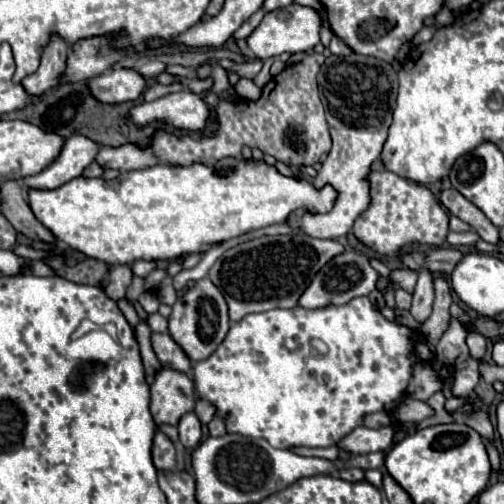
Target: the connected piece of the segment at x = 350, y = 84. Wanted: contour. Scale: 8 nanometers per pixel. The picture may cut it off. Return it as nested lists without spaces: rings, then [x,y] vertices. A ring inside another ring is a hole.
[[[357,53],[345,55],[345,57],[329,55],[325,59],[321,71],[319,71],[317,83],[319,83],[319,93],[321,93],[321,101],[323,101],[323,107],[325,107],[327,123],[329,123],[329,129],[331,129],[333,147],[331,147],[327,159],[323,161],[321,171],[313,179],[313,185],[315,187],[331,185],[337,191],[337,199],[333,203],[333,209],[327,211],[325,215],[309,215],[309,211],[297,211],[297,215],[289,215],[287,225],[291,229],[299,229],[301,233],[307,233],[309,237],[337,239],[337,237],[343,237],[351,231],[355,219],[369,205],[369,183],[365,181],[365,177],[371,169],[371,163],[379,159],[381,147],[387,139],[387,129],[391,125],[393,111],[395,111],[395,99],[397,99],[397,73],[391,67],[391,63],[377,59],[377,57],[367,57],[367,55],[357,55]]]

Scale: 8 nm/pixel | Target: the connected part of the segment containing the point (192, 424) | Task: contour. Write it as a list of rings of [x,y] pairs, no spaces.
[[[195,413],[183,415],[179,425],[177,425],[177,429],[179,429],[179,441],[187,449],[193,449],[193,447],[199,445],[199,441],[201,441],[201,423],[199,423]]]

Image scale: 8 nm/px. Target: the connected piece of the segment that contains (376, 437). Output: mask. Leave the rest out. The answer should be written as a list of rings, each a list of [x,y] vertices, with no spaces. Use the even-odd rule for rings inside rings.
[[[355,427],[349,435],[345,435],[337,447],[347,453],[373,453],[373,451],[385,451],[391,447],[393,441],[393,427],[381,427],[381,429],[369,429],[369,427]]]

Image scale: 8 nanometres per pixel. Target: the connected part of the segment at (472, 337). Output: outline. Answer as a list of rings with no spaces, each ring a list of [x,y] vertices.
[[[469,327],[465,341],[467,341],[471,357],[477,359],[477,361],[481,361],[483,355],[485,355],[485,351],[487,351],[487,339],[479,331],[473,331],[473,327]]]

